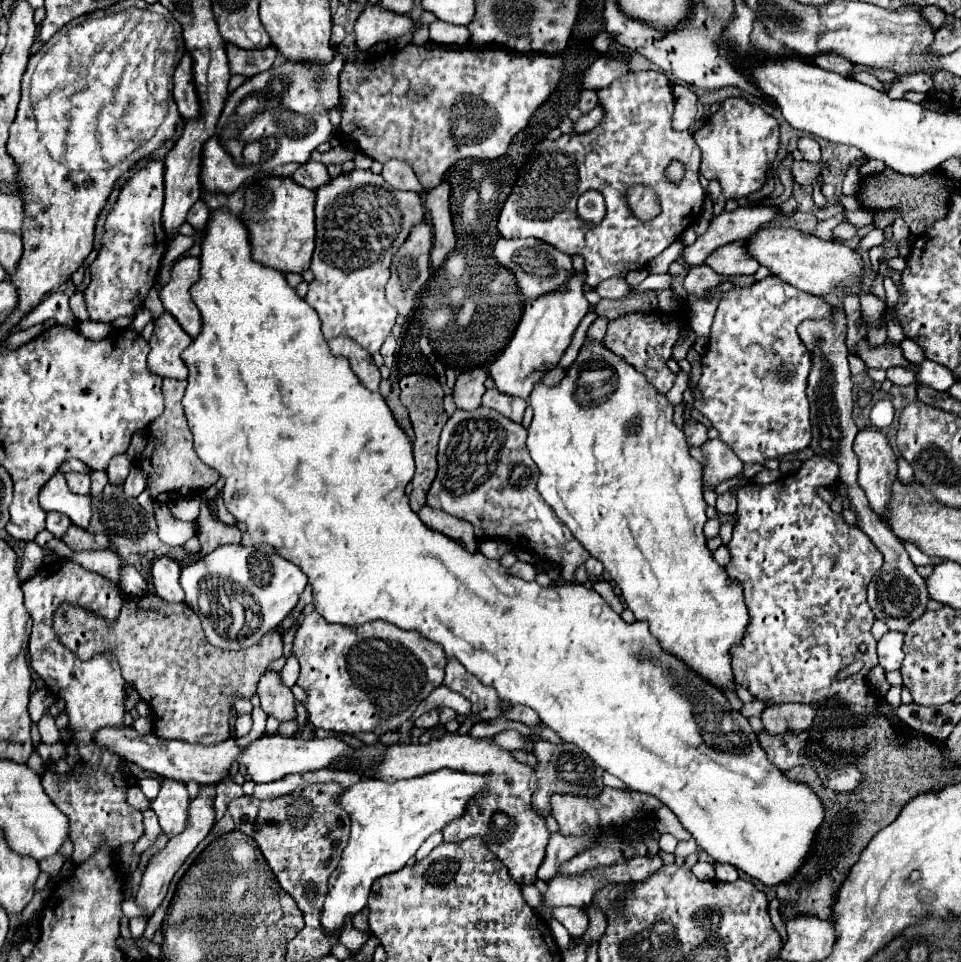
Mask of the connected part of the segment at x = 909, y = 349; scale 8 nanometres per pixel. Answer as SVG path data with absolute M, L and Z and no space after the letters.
M909 338L901 342L901 350L903 350L903 356L909 364L921 364L925 360L925 354L923 354L921 346L917 342L909 340Z

